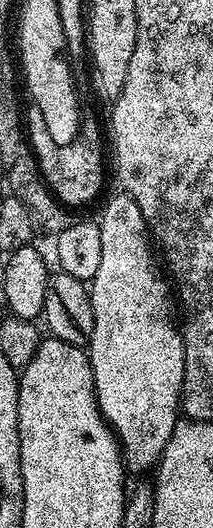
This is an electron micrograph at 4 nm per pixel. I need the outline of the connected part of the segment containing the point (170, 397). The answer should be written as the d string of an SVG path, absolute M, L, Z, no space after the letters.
M119 196L110 198L98 216L102 259L90 282L94 331L87 343L86 352L92 364L100 413L120 443L125 470L132 474L144 473L148 468L151 470L159 462L176 426L184 392L184 334L178 324L177 314L176 317L172 314L174 297L169 282L163 272L160 274L156 270L156 261L152 258L153 246L150 244L148 225L142 211L138 211L138 203L134 203L132 197Z

